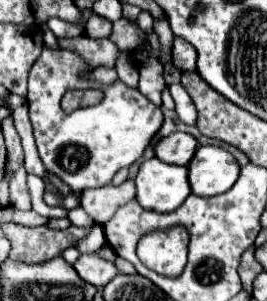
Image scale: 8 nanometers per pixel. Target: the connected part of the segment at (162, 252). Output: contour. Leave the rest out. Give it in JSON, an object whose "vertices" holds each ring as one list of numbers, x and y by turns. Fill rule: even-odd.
{"vertices":[[170,228,145,234,138,242,138,258,156,274,178,278,186,266,186,232]]}

